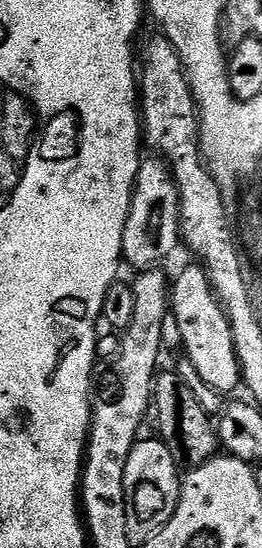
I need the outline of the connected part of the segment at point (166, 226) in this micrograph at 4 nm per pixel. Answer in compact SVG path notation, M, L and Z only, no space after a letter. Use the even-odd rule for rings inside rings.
M165 161L142 162L133 196L131 209L127 213L127 225L123 229L124 262L134 267L134 272L148 271L161 265L161 262L176 249L181 239L181 198L173 173Z

